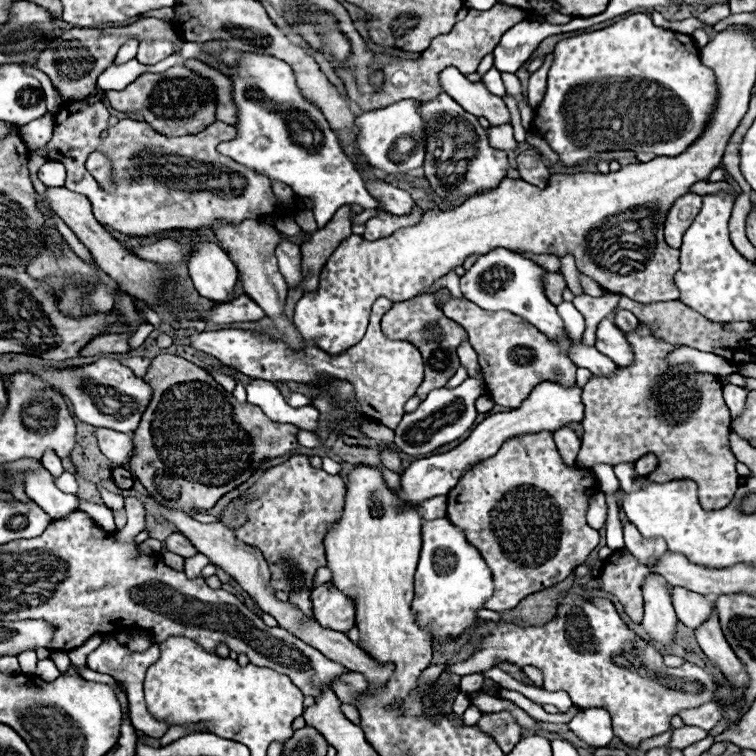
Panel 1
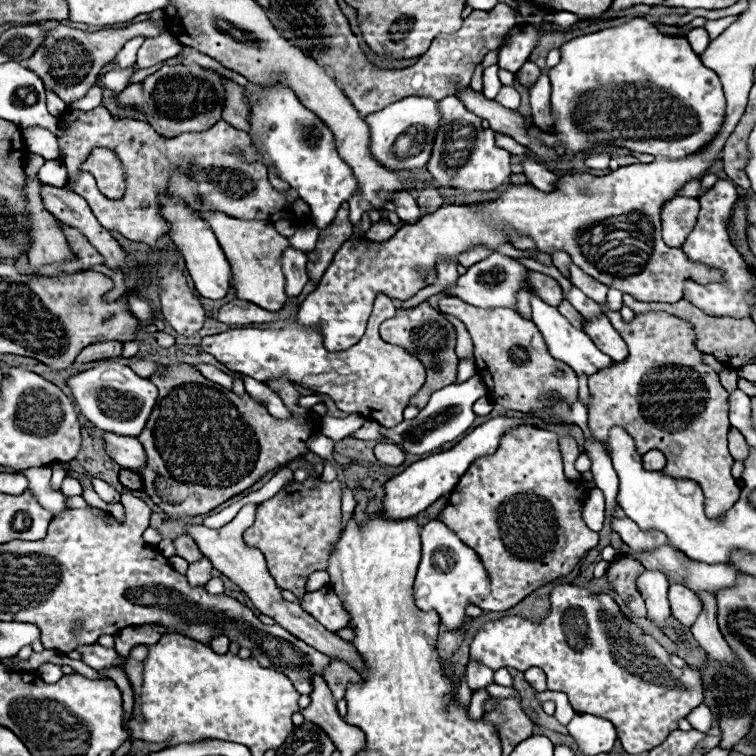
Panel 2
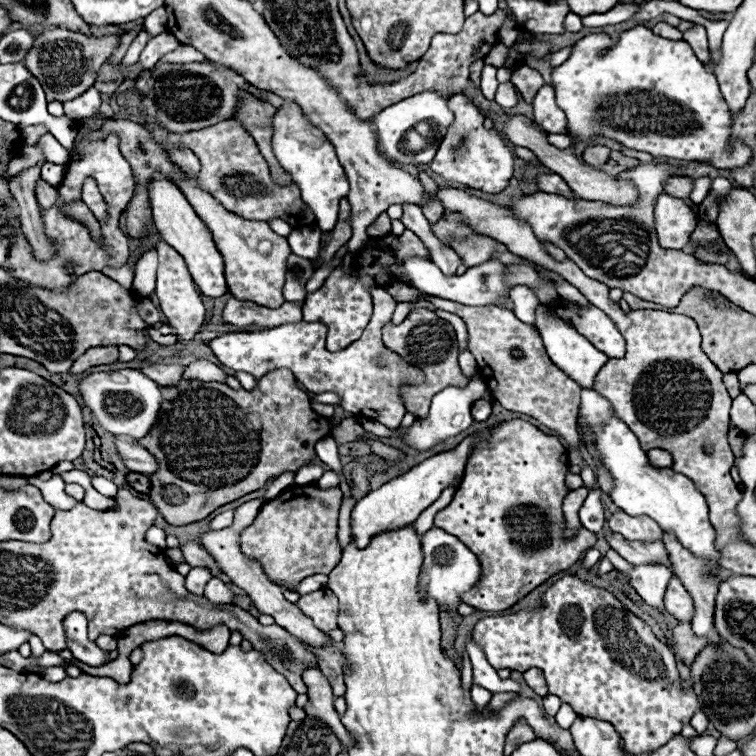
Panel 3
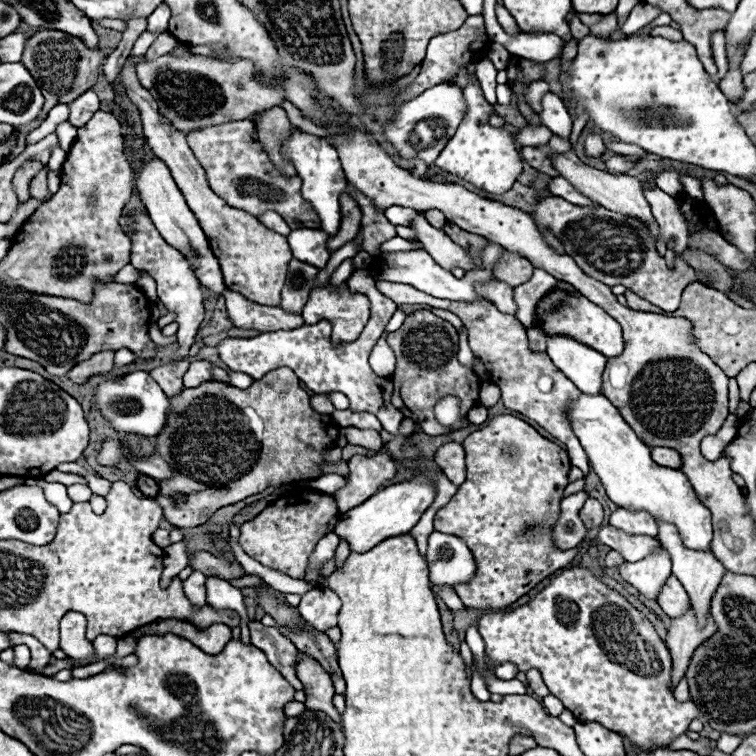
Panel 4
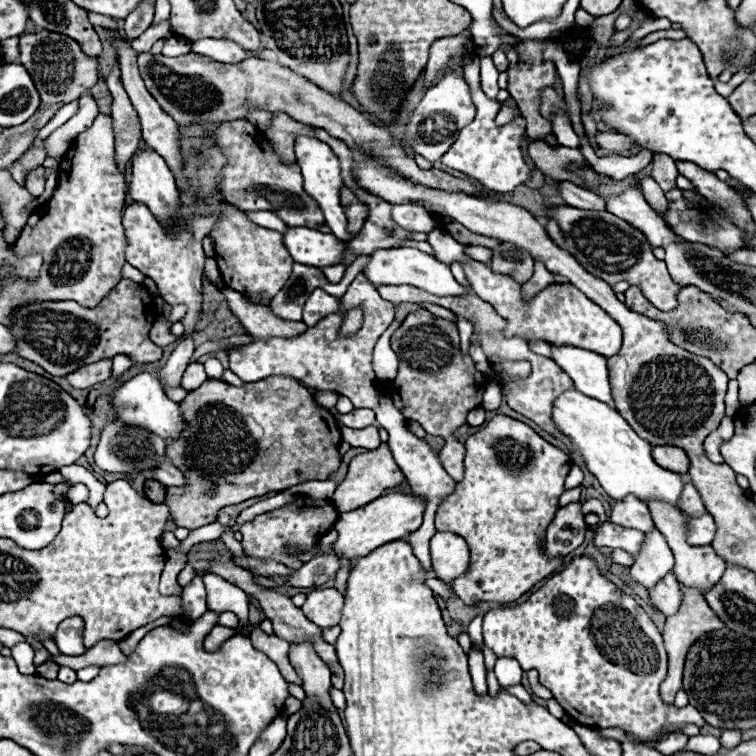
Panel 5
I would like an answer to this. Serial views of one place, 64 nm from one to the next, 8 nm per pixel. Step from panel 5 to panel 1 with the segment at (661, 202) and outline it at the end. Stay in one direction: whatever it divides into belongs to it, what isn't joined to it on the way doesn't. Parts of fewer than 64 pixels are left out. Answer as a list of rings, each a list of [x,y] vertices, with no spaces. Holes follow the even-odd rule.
[[[688,192],[678,202],[674,202],[664,224],[664,236],[672,248],[680,248],[682,236],[686,228],[694,222],[694,216],[700,212],[700,208],[702,208],[702,196],[692,192]]]

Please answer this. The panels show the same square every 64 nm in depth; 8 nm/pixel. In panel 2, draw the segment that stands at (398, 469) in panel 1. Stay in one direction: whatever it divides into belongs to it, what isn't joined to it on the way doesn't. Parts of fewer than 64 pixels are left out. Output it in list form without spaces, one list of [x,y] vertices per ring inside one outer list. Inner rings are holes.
[[[378,443],[374,448],[376,458],[388,466],[400,466],[404,462],[404,452],[394,444]]]

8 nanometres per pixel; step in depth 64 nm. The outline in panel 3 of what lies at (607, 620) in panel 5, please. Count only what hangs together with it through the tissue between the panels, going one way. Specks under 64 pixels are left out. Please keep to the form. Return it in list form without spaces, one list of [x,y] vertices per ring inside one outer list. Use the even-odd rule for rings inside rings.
[[[564,576],[562,580],[554,582],[542,596],[542,602],[544,602],[544,608],[536,610],[536,612],[516,612],[516,614],[508,614],[508,616],[494,616],[494,618],[482,618],[474,632],[472,632],[472,640],[482,648],[486,660],[490,662],[492,668],[500,670],[500,668],[510,668],[510,670],[518,670],[518,672],[526,672],[528,668],[540,668],[544,670],[544,676],[546,676],[546,682],[548,682],[548,688],[550,688],[550,694],[556,694],[558,698],[562,698],[564,702],[568,702],[576,714],[580,716],[590,716],[590,718],[596,718],[596,720],[606,720],[610,722],[616,732],[620,734],[622,738],[622,744],[624,744],[624,750],[628,754],[644,754],[644,752],[652,752],[654,748],[660,748],[662,744],[666,744],[670,740],[670,736],[676,736],[682,726],[686,722],[690,722],[690,718],[694,716],[694,712],[700,708],[698,704],[698,696],[694,692],[694,688],[690,684],[687,688],[682,688],[680,674],[678,674],[678,668],[676,667],[676,656],[674,652],[662,644],[650,630],[650,626],[646,626],[640,618],[636,618],[632,612],[628,612],[610,592],[602,590],[602,588],[596,588],[592,584],[586,584],[574,576]]]

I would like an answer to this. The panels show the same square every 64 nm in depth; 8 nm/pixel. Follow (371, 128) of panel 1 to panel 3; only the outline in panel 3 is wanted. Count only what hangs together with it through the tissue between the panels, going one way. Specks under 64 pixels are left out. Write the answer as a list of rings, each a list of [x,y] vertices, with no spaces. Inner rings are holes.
[[[422,92],[422,94],[416,94],[416,96],[404,98],[400,102],[392,104],[392,106],[384,108],[376,116],[372,116],[372,122],[376,126],[376,134],[378,134],[378,152],[384,158],[388,158],[392,162],[398,162],[398,164],[414,164],[414,166],[426,166],[426,164],[430,164],[430,160],[434,158],[434,152],[436,152],[436,148],[440,144],[440,138],[446,134],[446,128],[452,124],[452,112],[448,110],[446,100],[448,100],[448,96],[440,96],[438,92]],[[418,122],[428,122],[430,124],[434,142],[430,146],[426,146],[422,152],[416,152],[416,154],[404,152],[400,148],[400,140]]]

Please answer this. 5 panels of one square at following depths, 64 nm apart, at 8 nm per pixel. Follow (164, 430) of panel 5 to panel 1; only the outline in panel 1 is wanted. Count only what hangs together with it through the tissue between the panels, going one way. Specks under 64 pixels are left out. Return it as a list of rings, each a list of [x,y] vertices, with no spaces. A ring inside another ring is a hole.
[[[100,358],[94,364],[76,368],[38,366],[38,368],[20,368],[18,372],[30,372],[32,376],[48,382],[52,390],[70,400],[78,420],[98,428],[112,428],[124,434],[130,434],[132,428],[140,424],[142,410],[146,410],[146,404],[150,402],[152,396],[152,390],[142,378],[136,378],[132,370],[122,366],[118,360],[108,358]]]

